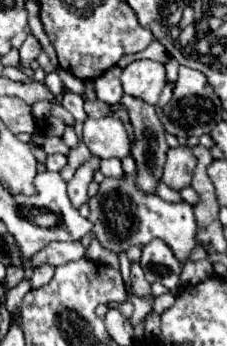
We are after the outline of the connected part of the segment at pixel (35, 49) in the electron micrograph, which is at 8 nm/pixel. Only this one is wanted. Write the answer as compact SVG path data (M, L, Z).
M28 34L18 52L20 52L20 64L22 64L24 68L28 68L30 62L36 60L36 56L40 54L40 42L38 42L32 34Z

